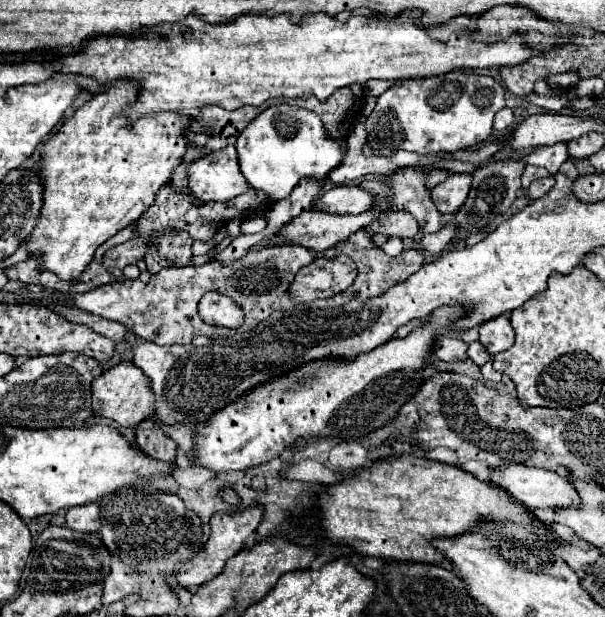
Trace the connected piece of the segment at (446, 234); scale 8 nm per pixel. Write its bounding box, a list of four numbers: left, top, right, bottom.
[420,219,456,257]

